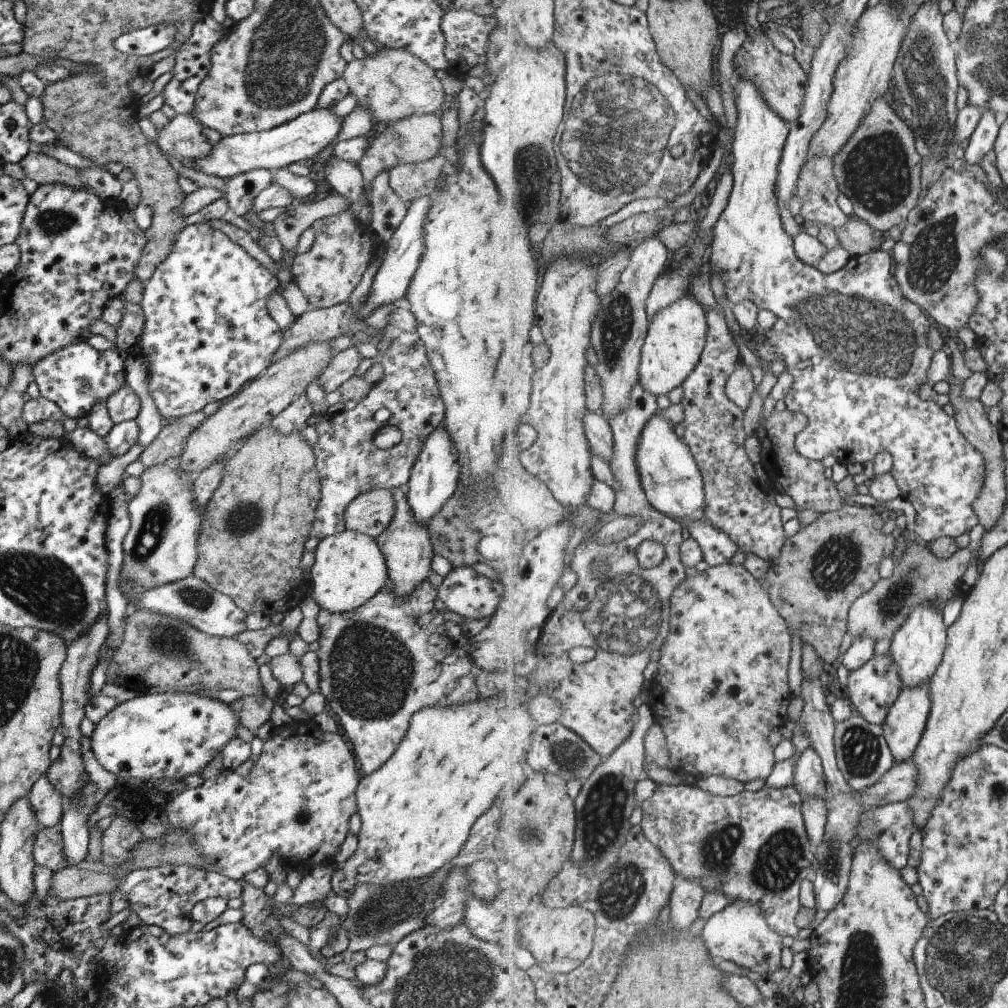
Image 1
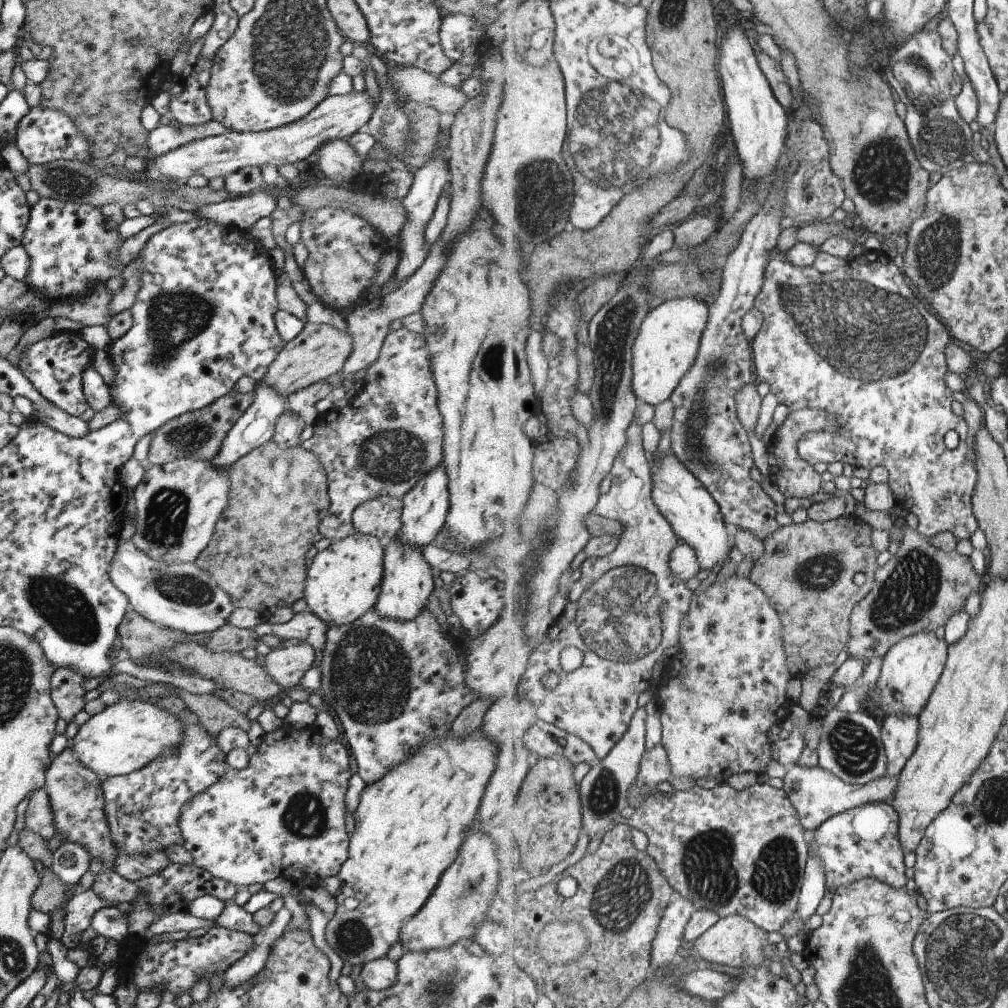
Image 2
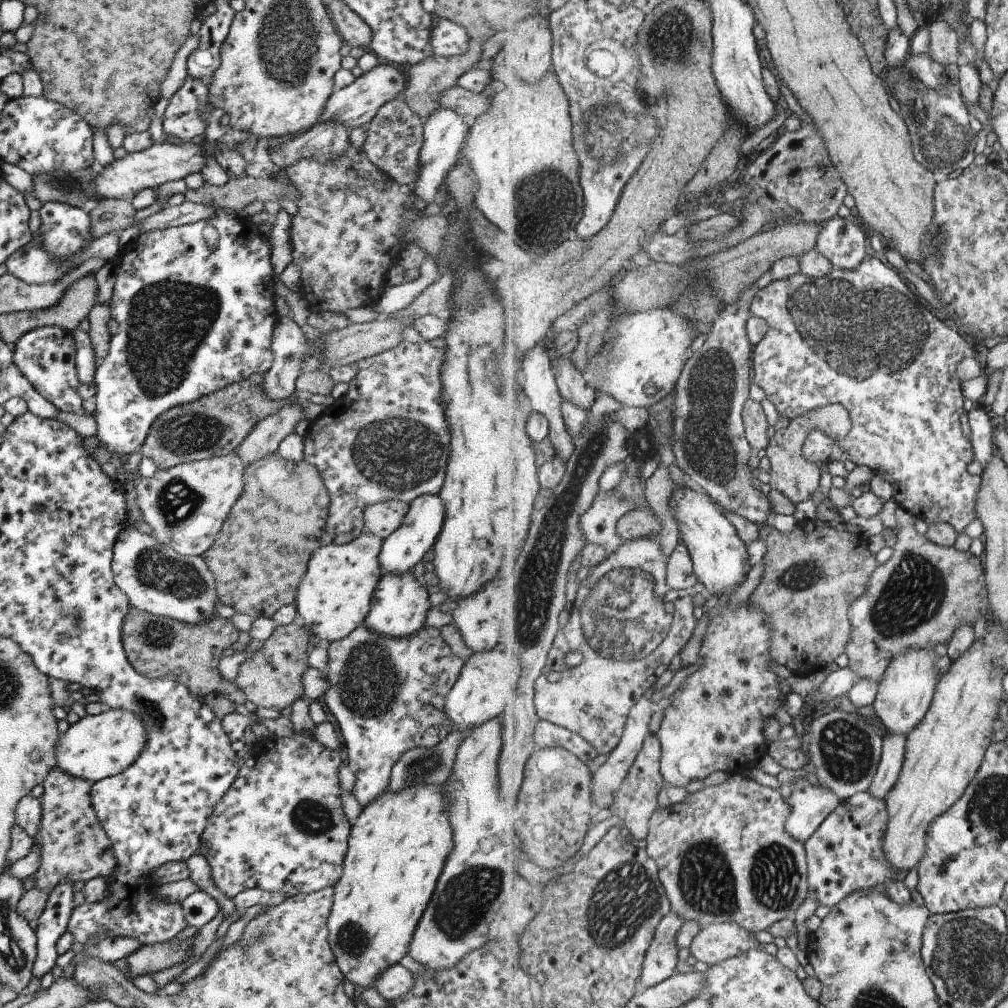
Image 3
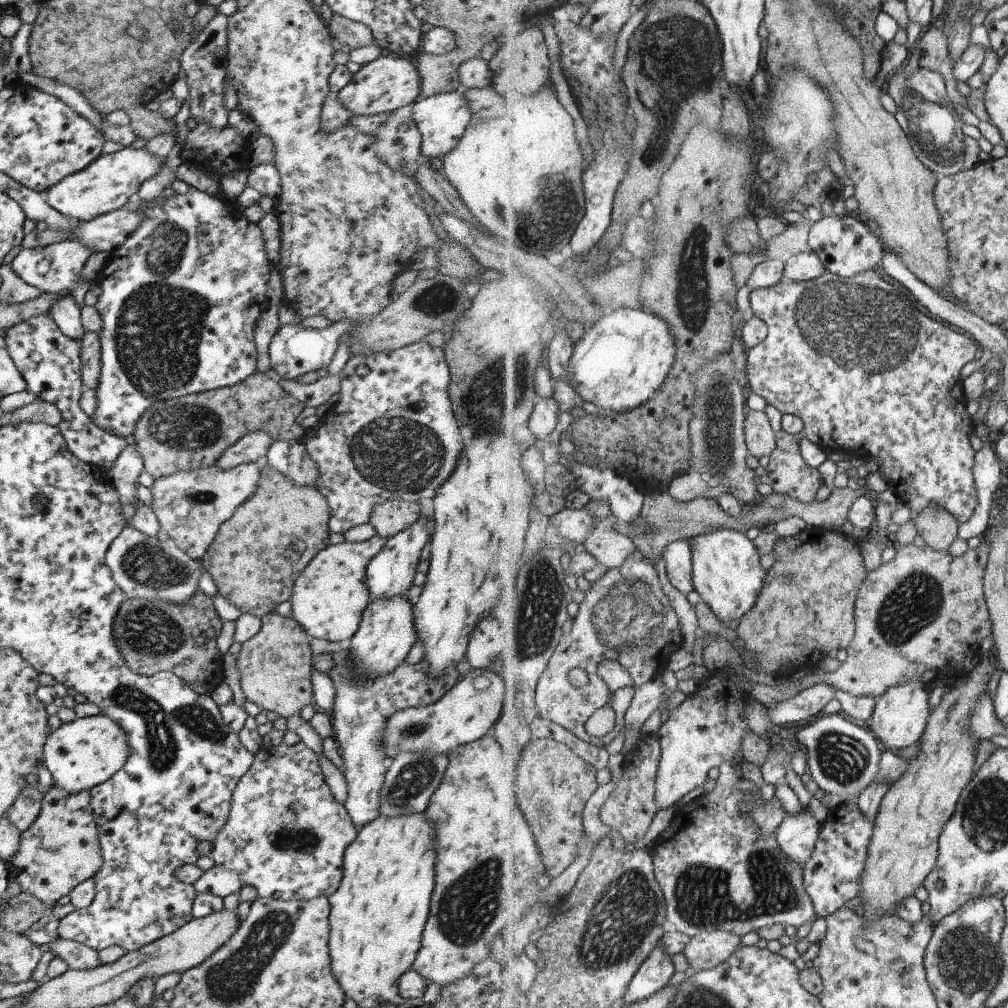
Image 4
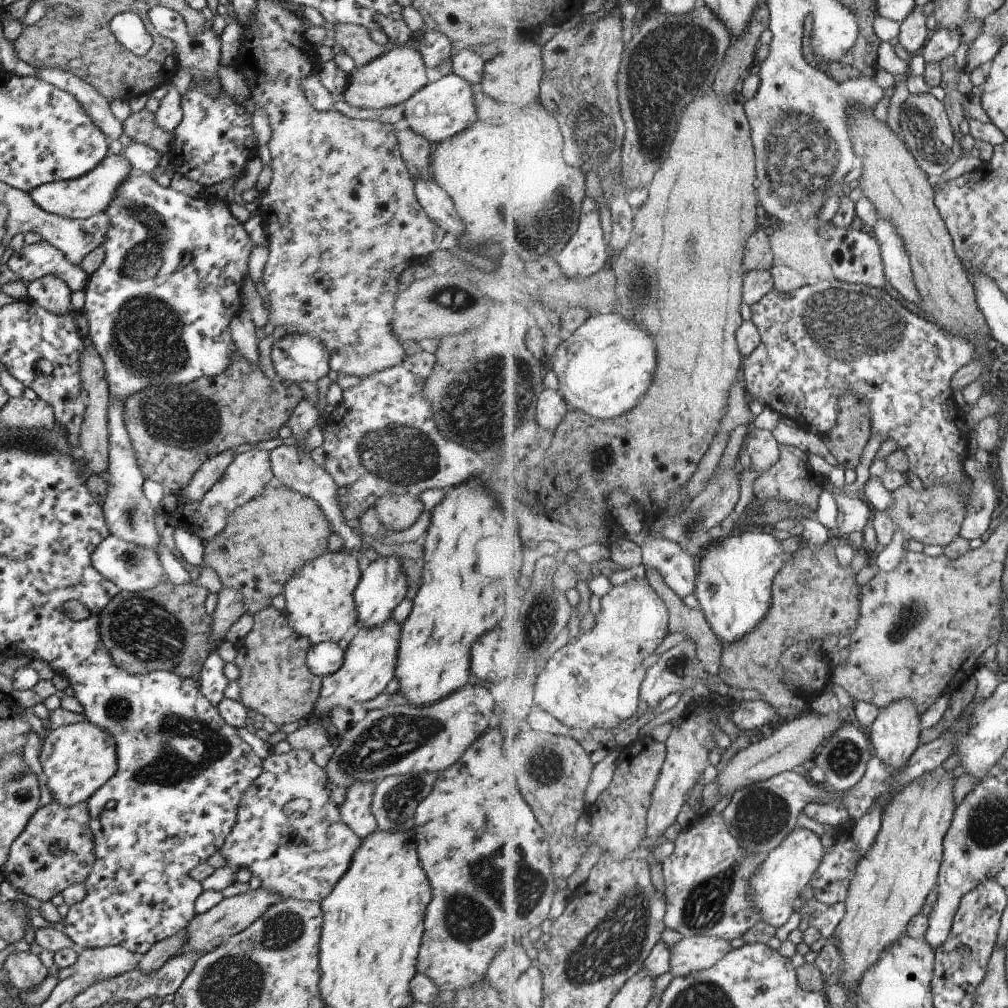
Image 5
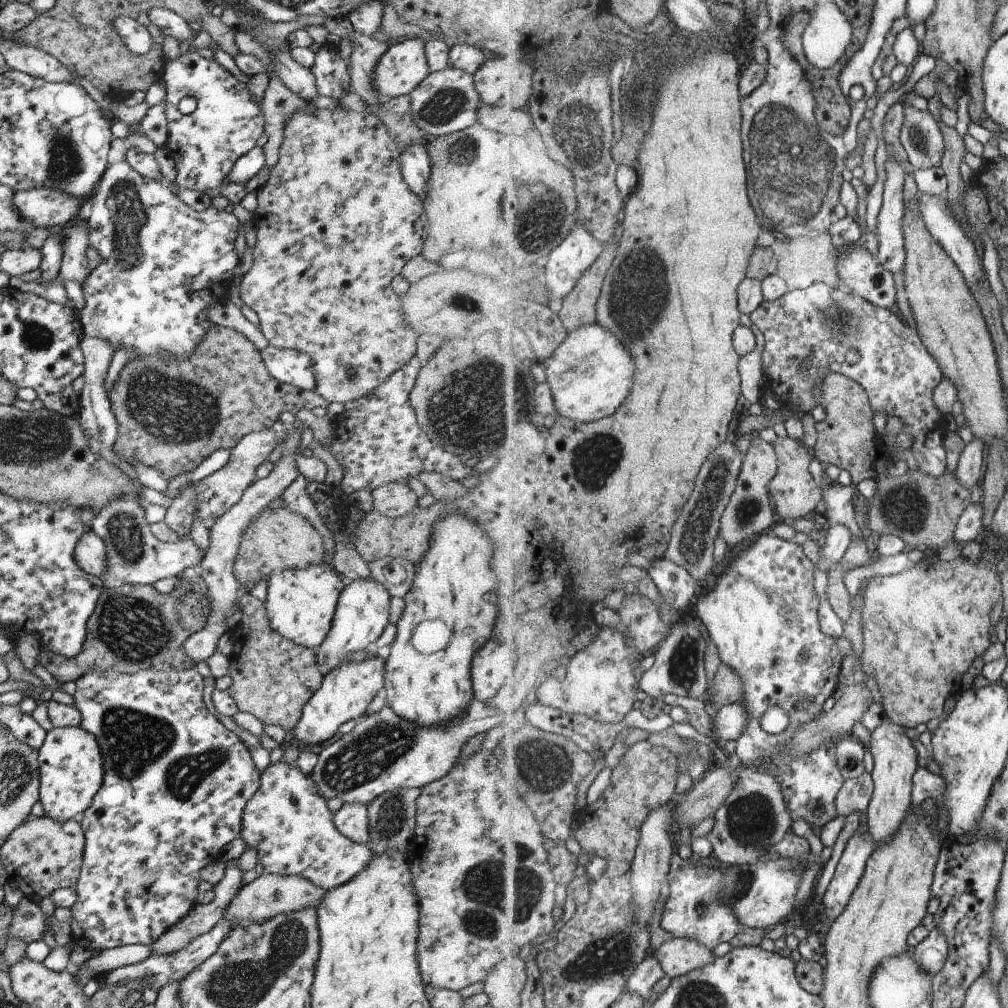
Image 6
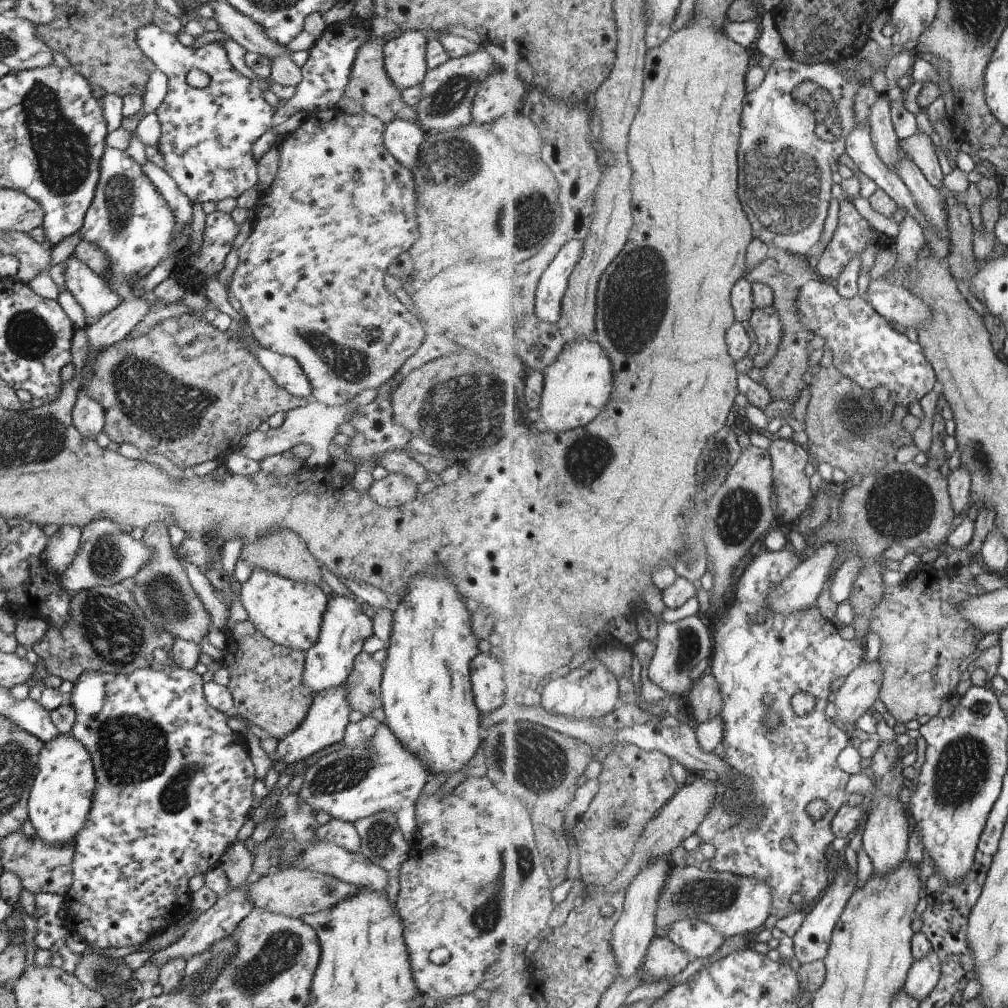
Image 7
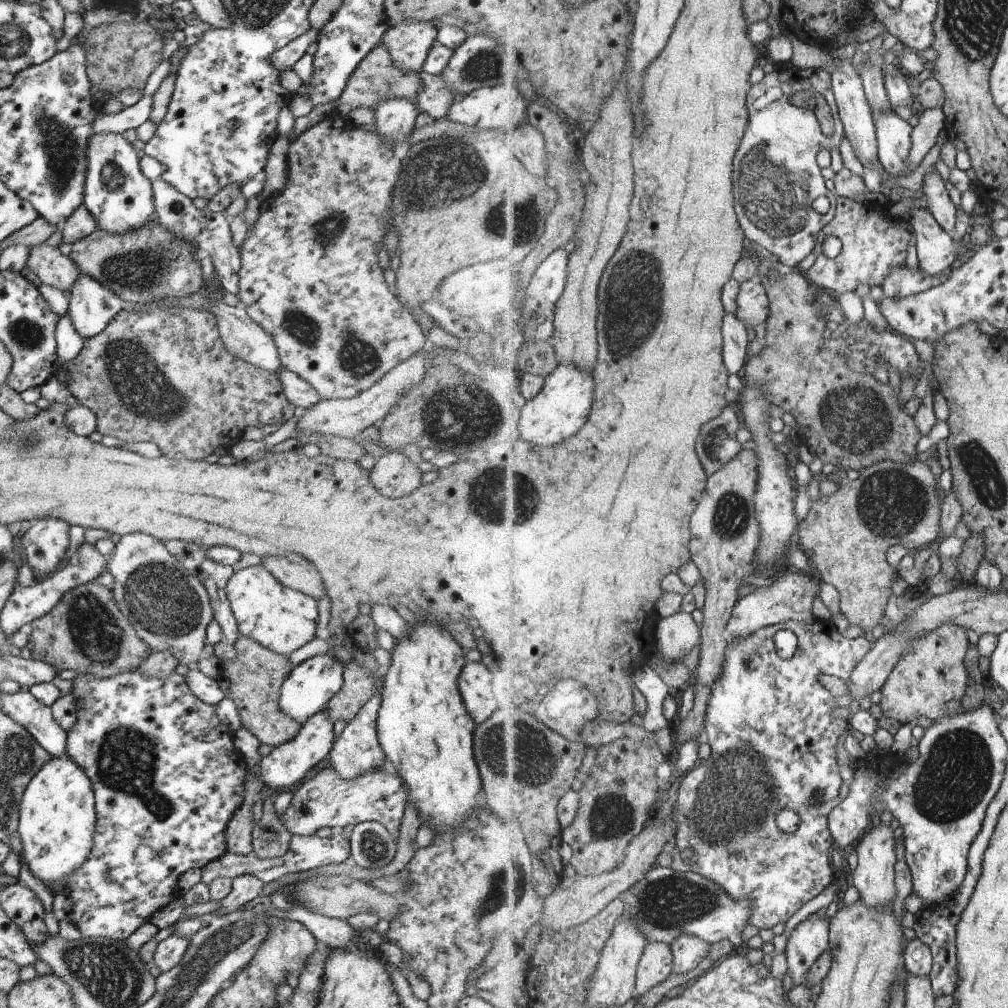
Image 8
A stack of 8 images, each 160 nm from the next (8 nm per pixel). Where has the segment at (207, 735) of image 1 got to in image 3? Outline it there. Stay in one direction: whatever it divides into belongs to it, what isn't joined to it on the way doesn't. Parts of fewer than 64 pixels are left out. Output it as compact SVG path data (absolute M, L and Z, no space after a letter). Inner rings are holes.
M121 709L103 710L96 715L86 715L77 719L62 734L58 735L54 746L55 768L69 773L71 776L89 781L91 784L105 777L122 773L140 755L147 740L143 721L132 712Z

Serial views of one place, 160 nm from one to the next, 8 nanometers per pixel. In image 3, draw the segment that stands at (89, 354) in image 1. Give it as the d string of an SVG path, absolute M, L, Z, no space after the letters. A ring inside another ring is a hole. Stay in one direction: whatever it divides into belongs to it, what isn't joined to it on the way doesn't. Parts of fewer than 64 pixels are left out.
M49 325L34 328L22 334L20 339L11 346L11 351L13 364L39 395L64 413L76 415L84 413L81 408L82 400L77 395L80 382L74 365L76 346L70 331Z

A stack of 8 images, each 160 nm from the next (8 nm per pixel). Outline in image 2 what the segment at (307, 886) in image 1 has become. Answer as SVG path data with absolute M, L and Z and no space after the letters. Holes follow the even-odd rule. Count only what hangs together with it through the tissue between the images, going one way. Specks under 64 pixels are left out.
M281 907L277 910L271 923L252 936L253 946L249 952L224 970L222 984L228 989L234 989L245 983L255 973L259 973L264 967L271 946L284 933L283 930L290 918L291 913L287 908Z

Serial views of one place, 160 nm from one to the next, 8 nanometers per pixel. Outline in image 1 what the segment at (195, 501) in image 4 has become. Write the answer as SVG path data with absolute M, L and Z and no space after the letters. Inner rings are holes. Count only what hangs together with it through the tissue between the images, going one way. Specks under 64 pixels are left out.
M161 463L160 465L151 465L143 470L140 474L140 489L135 496L130 498L130 501L127 503L127 512L130 520L130 527L127 531L127 534L123 537L122 540L122 551L123 558L120 568L120 576L123 579L126 579L126 584L129 587L132 587L135 591L139 593L148 591L149 589L160 587L165 583L172 583L178 580L185 578L186 575L191 574L195 561L196 561L196 538L200 529L200 522L202 521L202 512L203 509L199 509L193 502L192 499L192 484L193 484L193 475L185 475L178 470L178 465L167 466L167 464Z

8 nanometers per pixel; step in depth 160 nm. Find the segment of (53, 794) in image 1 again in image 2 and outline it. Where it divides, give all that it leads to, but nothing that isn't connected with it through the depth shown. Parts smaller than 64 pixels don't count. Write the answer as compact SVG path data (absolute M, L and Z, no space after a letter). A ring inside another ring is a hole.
M44 788L28 795L29 801L24 812L24 828L41 835L47 842L54 833L52 808Z

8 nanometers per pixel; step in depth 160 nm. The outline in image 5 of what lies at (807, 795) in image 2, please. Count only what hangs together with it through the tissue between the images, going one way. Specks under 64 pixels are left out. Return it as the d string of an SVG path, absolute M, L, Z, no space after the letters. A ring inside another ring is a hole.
M798 826L779 848L769 854L760 872L752 879L754 899L762 910L763 919L776 928L789 922L789 918L795 912L794 900L801 894L801 890L811 883L813 874L820 867L825 853L820 836L812 829Z

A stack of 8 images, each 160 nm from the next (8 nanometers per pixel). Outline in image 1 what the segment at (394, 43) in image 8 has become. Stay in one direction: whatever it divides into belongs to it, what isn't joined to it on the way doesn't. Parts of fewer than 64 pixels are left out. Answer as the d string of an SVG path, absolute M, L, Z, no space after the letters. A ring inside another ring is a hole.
M332 108L313 109L268 131L253 131L220 137L220 141L206 157L195 159L193 162L198 166L199 171L222 179L232 178L253 169L279 170L292 162L310 162L317 152L331 144L340 131L342 120L336 118Z

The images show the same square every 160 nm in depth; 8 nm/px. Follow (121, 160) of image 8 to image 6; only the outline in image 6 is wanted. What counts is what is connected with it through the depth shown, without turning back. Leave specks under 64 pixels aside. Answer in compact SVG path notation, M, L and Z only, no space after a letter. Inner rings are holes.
M123 160L109 166L100 176L91 198L89 198L90 213L86 220L88 228L89 247L95 249L100 256L100 264L89 270L88 275L81 284L84 296L83 306L78 310L77 315L81 325L83 337L97 337L109 343L114 349L128 348L132 352L133 359L149 359L150 357L168 357L169 359L187 360L196 350L196 346L202 341L212 323L206 315L206 309L217 302L227 301L227 294L231 285L234 269L239 258L233 248L233 241L238 231L239 222L232 213L217 210L209 205L202 211L196 211L189 205L183 203L167 184L153 179L146 179L138 175Z

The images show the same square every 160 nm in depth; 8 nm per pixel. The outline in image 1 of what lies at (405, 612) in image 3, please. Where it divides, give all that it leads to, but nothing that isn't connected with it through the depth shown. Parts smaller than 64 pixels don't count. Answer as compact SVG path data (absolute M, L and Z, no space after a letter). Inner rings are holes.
M397 487L390 490L394 498L394 513L387 526L376 536L377 548L383 555L389 588L394 595L404 597L430 574L430 560L433 558L432 546L425 525L415 520L406 501L405 490Z

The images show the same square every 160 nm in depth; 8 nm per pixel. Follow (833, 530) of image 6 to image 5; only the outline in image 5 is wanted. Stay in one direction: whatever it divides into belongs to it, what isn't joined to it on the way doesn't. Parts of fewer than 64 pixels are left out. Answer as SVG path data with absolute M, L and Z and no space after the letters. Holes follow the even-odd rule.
M831 490L830 492L837 500L839 506L839 516L837 516L837 526L839 526L841 534L844 538L851 532L865 530L865 526L869 524L871 518L871 508L865 500L861 500L856 496L842 493L841 491Z

